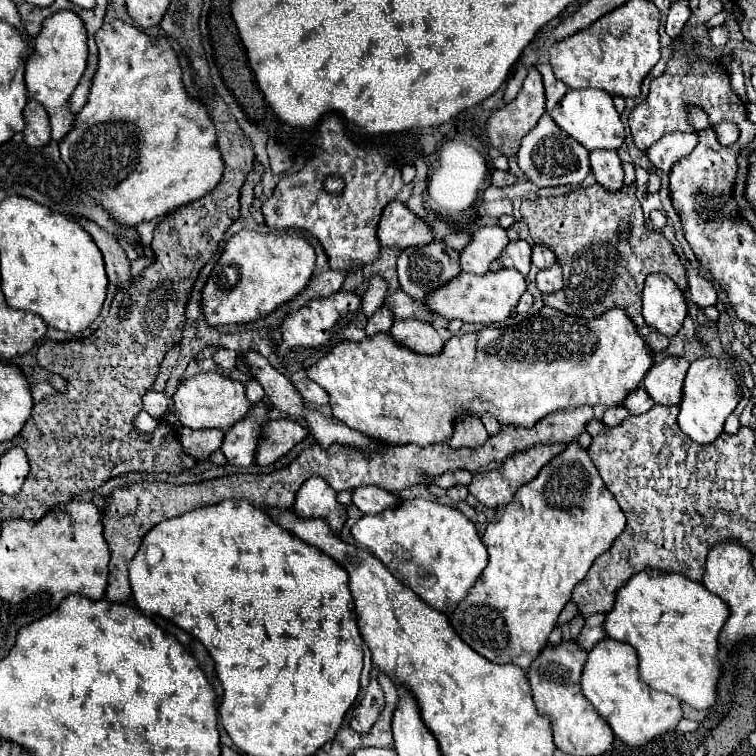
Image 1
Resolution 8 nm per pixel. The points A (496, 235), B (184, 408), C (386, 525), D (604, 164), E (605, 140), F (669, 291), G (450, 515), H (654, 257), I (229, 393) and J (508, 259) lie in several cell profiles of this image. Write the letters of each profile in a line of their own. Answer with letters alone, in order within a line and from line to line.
A
B I
C G
D
E
F
H
J

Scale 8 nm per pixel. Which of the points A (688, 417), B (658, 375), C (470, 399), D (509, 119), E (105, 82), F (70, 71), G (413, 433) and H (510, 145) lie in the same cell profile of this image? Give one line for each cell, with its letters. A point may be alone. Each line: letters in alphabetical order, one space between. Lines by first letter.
A
B
C G
D H
E
F

